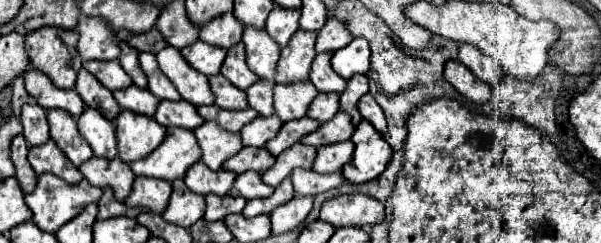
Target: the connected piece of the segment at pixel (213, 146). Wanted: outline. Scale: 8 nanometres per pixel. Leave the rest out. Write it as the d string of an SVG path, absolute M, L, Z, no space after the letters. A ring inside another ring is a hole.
M204 122L194 130L198 144L202 148L202 162L210 170L218 170L226 158L234 156L238 150L242 150L242 138L240 134L228 132L218 122Z

